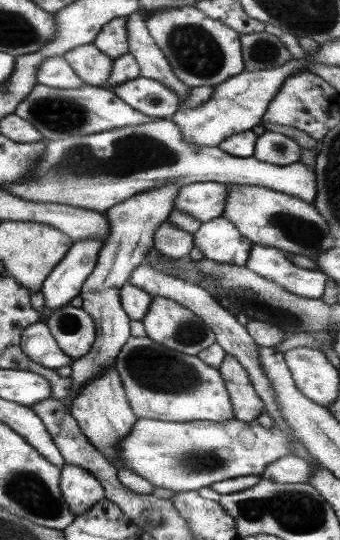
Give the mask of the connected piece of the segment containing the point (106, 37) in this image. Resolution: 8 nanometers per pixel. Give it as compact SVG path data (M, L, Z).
M116 18L106 23L102 31L96 36L93 44L106 56L114 61L117 57L129 53L128 32L126 32L128 18Z

